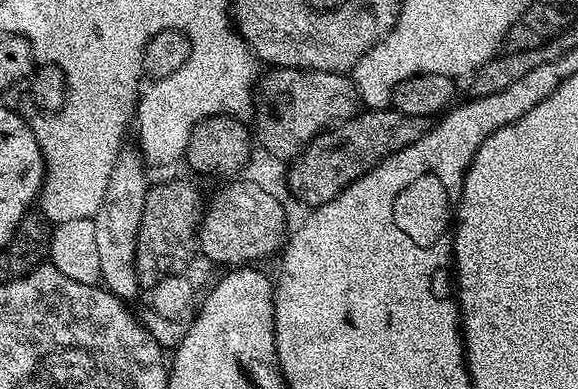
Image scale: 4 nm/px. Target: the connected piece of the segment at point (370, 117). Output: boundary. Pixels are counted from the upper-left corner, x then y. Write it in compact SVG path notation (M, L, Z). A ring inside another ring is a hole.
M363 109L360 110L358 115L352 117L352 119L347 119L344 123L336 123L334 127L328 127L327 130L323 131L318 135L318 137L313 140L312 143L307 144L304 147L303 152L299 154L297 158L290 164L291 172L287 175L287 187L300 199L303 203L308 203L308 208L314 209L325 205L329 201L333 201L333 197L337 197L341 192L343 192L349 184L353 181L357 181L365 173L369 173L378 163L384 163L390 157L390 155L397 154L401 149L405 149L409 145L413 145L413 141L421 141L421 137L426 133L429 126L428 116L422 115L421 117L409 117L408 115L402 115L399 111L394 109Z

